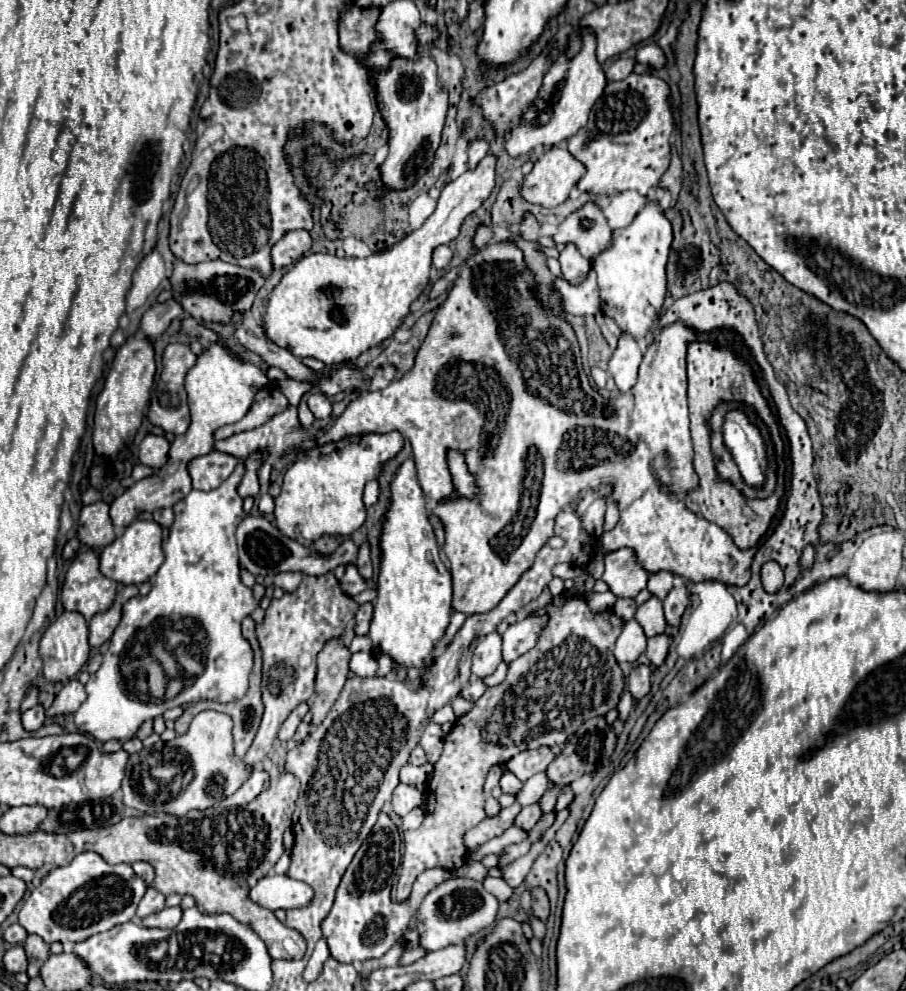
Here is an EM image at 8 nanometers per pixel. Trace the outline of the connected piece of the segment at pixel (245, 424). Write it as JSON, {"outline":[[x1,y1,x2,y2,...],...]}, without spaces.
{"outline":[[271,386,271,390,263,388,263,390,257,392,249,414,243,420,239,420,237,424,229,424,229,426,223,426,223,428,217,430,215,433,216,440,225,440,225,438,229,438,233,434,253,430,253,428,265,424,275,414,283,412,287,406,289,406,289,402,287,402,287,398,283,396,281,390,277,390,275,386]]}

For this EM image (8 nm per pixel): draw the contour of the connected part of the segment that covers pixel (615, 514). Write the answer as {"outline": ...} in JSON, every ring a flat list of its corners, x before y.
{"outline":[[609,500,607,504,607,514,605,514,605,530,611,530,619,522,619,508,615,500]]}

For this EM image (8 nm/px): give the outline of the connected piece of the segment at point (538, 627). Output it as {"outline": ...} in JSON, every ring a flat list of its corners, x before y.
{"outline":[[531,614,525,620,511,624,503,634,503,660,509,664,521,654,529,652,537,644,547,620,549,614]]}

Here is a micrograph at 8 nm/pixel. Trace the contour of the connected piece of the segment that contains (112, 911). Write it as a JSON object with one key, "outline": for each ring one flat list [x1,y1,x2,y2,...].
{"outline":[[83,852,67,866,51,870,43,882,25,898,19,910,19,924,41,936,45,942,75,944,97,932,135,918,137,904,145,894,145,884,139,876,129,878,127,864,107,864,97,852]]}

